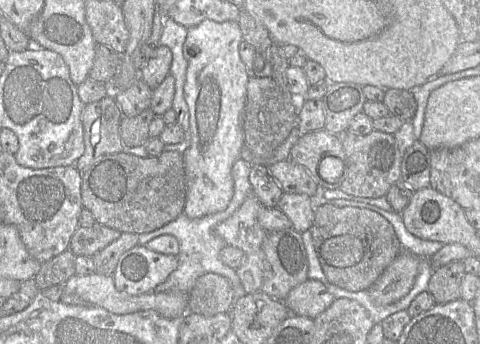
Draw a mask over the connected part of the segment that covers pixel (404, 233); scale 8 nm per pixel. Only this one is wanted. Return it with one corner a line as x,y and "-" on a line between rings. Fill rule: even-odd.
371,204
369,209
382,215
392,224
395,233
400,241
401,251
405,249
407,252
411,252
419,258
429,258
434,255
438,250
440,250
444,245
437,241
420,239
411,234
405,228
402,215
399,212
386,211

